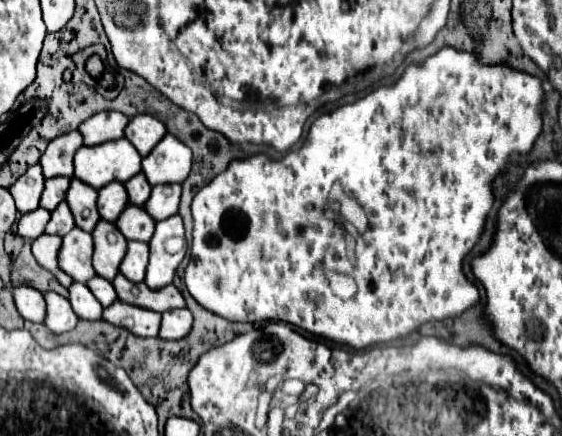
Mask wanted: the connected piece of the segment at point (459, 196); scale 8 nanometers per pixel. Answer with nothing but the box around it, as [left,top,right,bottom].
[184,48,544,348]

